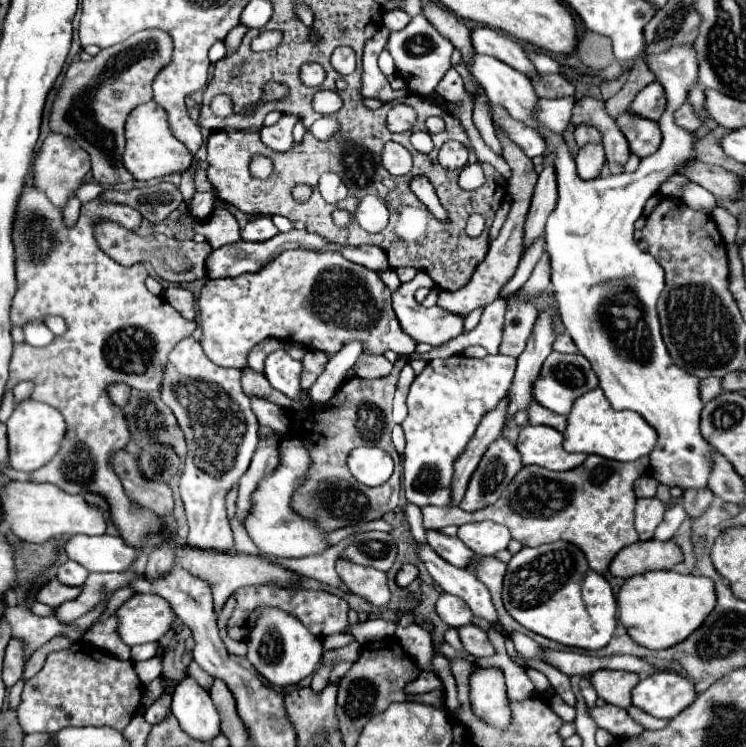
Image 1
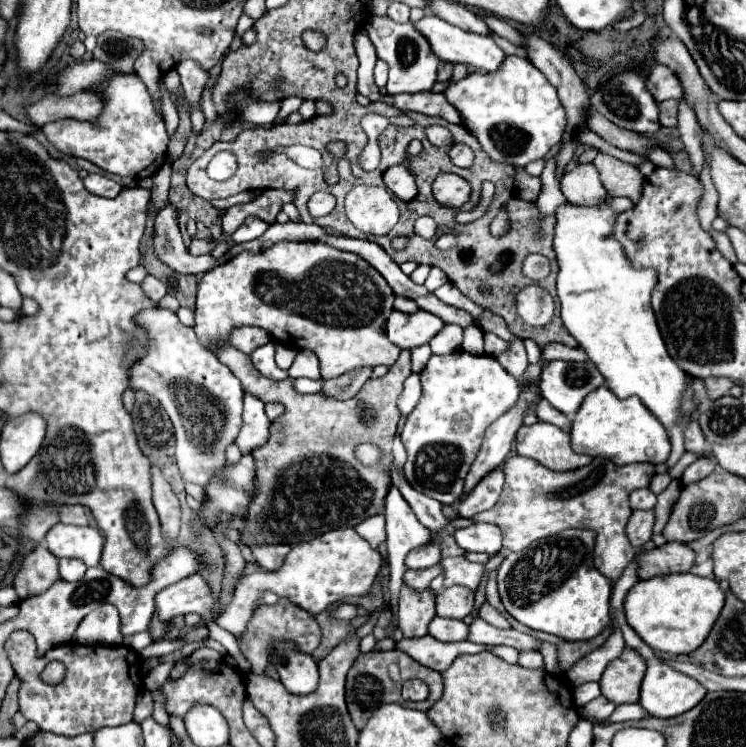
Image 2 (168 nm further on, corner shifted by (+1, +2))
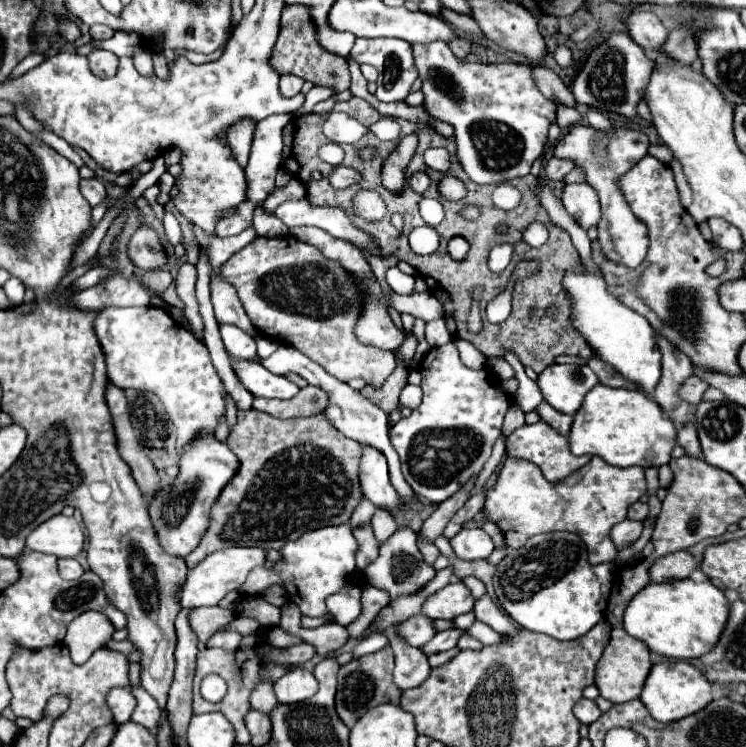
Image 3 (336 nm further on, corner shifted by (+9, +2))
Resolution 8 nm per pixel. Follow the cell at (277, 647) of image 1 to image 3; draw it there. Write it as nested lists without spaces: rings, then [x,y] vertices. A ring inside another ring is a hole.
[[[293,667],[289,675],[281,677],[275,683],[275,693],[277,693],[279,703],[285,703],[285,705],[301,703],[317,693],[317,679],[307,669]]]

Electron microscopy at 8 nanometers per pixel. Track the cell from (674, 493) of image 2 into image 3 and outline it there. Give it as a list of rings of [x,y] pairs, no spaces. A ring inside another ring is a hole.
[[[667,661],[667,663],[653,665],[653,669],[645,681],[643,693],[641,693],[641,701],[645,703],[645,707],[649,709],[653,719],[657,719],[661,723],[671,723],[671,721],[689,717],[689,715],[705,709],[713,699],[715,699],[715,693],[713,693],[711,683],[707,681],[707,677],[687,661],[673,661],[673,663]]]

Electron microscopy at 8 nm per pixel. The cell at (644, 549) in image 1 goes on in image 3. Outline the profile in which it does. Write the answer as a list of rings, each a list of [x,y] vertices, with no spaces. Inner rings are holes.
[[[677,551],[669,553],[661,559],[651,569],[651,581],[653,583],[663,583],[669,579],[687,579],[697,567],[695,557],[689,551]]]

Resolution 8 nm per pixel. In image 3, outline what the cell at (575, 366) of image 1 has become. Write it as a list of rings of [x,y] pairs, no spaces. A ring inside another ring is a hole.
[[[577,363],[553,365],[539,375],[539,389],[545,401],[567,415],[575,415],[579,411],[587,391],[597,383],[597,375],[587,365]]]

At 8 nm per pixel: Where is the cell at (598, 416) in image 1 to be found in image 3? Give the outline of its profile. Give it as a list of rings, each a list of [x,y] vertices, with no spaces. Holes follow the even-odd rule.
[[[599,383],[589,391],[581,411],[575,415],[569,443],[573,455],[599,455],[617,467],[661,467],[671,459],[671,451],[677,443],[677,427],[663,409],[641,391],[615,389]]]

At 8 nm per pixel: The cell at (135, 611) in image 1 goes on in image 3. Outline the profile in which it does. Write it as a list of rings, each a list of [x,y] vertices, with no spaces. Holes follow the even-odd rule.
[[[225,547],[207,555],[195,569],[189,569],[187,581],[179,591],[181,607],[201,607],[201,605],[217,605],[229,591],[239,589],[245,583],[245,577],[255,567],[263,567],[267,563],[267,549],[261,547]]]

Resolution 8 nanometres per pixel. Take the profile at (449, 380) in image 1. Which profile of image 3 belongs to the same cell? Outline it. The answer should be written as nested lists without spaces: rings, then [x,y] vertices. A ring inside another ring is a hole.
[[[445,343],[441,347],[429,349],[429,353],[421,361],[421,389],[423,389],[423,401],[413,413],[405,419],[401,419],[391,431],[391,443],[401,459],[401,469],[405,475],[405,481],[411,485],[415,495],[425,497],[431,503],[443,503],[445,499],[453,497],[473,475],[479,475],[487,459],[491,457],[493,445],[497,437],[501,435],[501,425],[507,409],[511,407],[511,397],[501,389],[499,379],[491,375],[491,371],[481,369],[473,371],[465,367],[459,359],[459,351],[455,343]]]

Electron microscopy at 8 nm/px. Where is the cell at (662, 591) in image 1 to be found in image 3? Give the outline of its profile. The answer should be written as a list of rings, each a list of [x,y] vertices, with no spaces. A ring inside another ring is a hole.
[[[691,579],[651,583],[641,589],[625,609],[625,631],[635,639],[641,639],[649,651],[671,657],[671,659],[693,659],[709,653],[729,619],[729,601],[723,591],[709,579],[695,583]]]

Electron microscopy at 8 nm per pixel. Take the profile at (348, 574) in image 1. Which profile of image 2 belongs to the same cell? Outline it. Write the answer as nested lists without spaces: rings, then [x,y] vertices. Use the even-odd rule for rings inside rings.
[[[337,529],[327,531],[325,535],[315,537],[309,543],[299,543],[291,549],[281,569],[273,573],[255,571],[251,575],[243,575],[231,605],[221,613],[217,619],[217,625],[233,633],[235,637],[241,637],[241,631],[245,631],[245,623],[251,619],[253,603],[261,597],[263,591],[273,591],[279,597],[289,599],[293,605],[309,611],[311,615],[321,613],[331,603],[347,599],[347,597],[365,597],[373,583],[377,581],[379,569],[381,569],[381,555],[361,539],[355,529]]]

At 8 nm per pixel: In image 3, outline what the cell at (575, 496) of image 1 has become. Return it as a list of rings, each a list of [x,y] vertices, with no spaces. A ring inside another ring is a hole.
[[[507,457],[503,469],[499,469],[499,479],[495,487],[485,497],[485,509],[489,513],[487,521],[497,523],[507,545],[511,549],[521,549],[527,539],[539,533],[569,531],[577,533],[589,551],[589,563],[607,563],[617,555],[609,531],[613,525],[627,517],[627,509],[639,501],[647,491],[645,473],[641,467],[615,467],[593,457],[589,465],[581,467],[561,483],[551,485],[535,463]]]

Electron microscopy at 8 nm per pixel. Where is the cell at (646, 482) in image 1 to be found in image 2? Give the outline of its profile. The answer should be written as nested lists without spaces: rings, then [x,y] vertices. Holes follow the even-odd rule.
[[[649,487],[635,489],[631,493],[631,509],[653,509],[655,501],[657,501],[657,497]]]

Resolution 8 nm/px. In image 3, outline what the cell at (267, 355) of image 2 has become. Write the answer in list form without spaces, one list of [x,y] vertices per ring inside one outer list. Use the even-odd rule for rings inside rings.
[[[219,323],[219,333],[231,355],[253,361],[253,357],[257,355],[257,347],[255,347],[255,339],[251,335],[247,335],[245,331],[241,331],[239,327],[229,325],[229,323]]]

